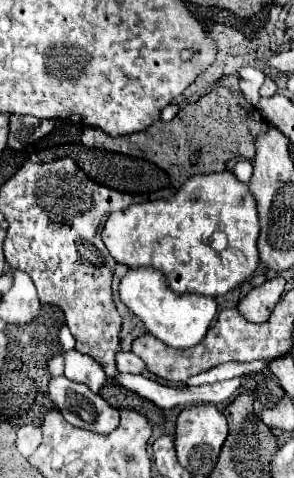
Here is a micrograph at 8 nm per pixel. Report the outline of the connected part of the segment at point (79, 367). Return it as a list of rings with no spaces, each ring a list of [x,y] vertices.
[[[76,349],[64,353],[64,365],[66,365],[66,369],[64,369],[66,379],[84,383],[94,393],[98,393],[98,389],[106,381],[106,375],[104,375],[100,363],[96,363],[90,355],[84,355]]]

